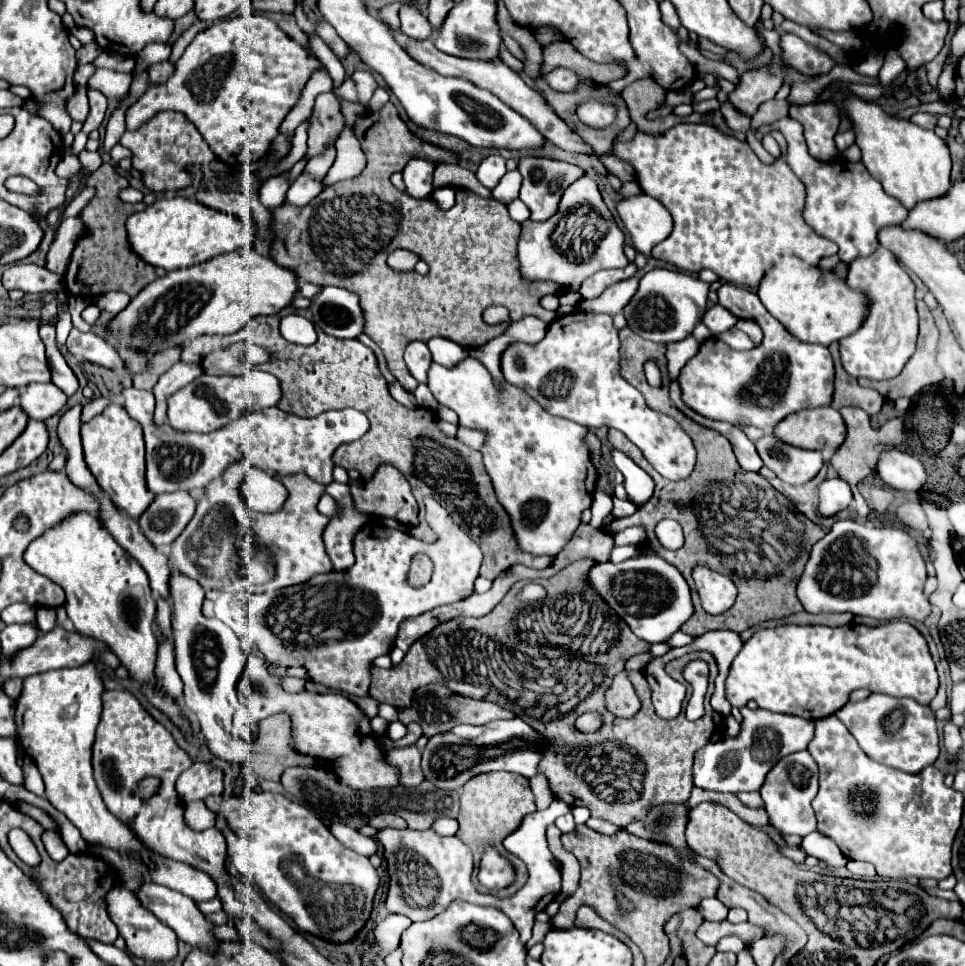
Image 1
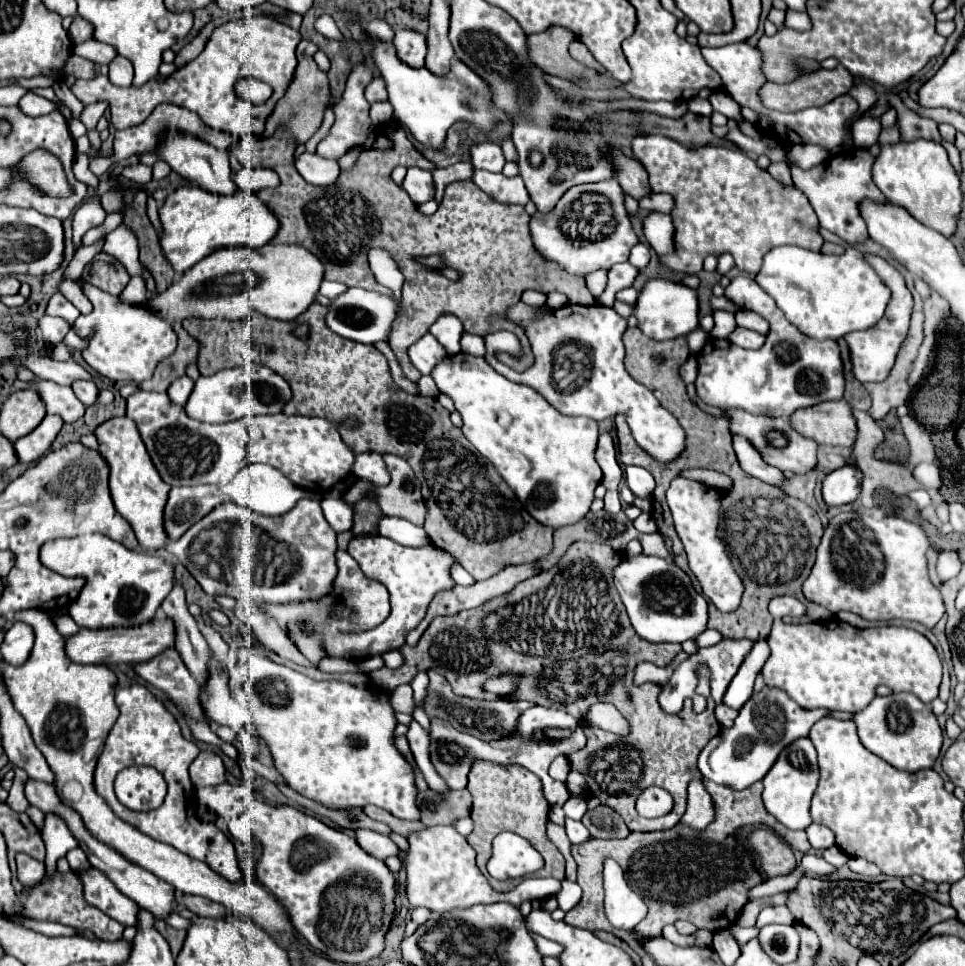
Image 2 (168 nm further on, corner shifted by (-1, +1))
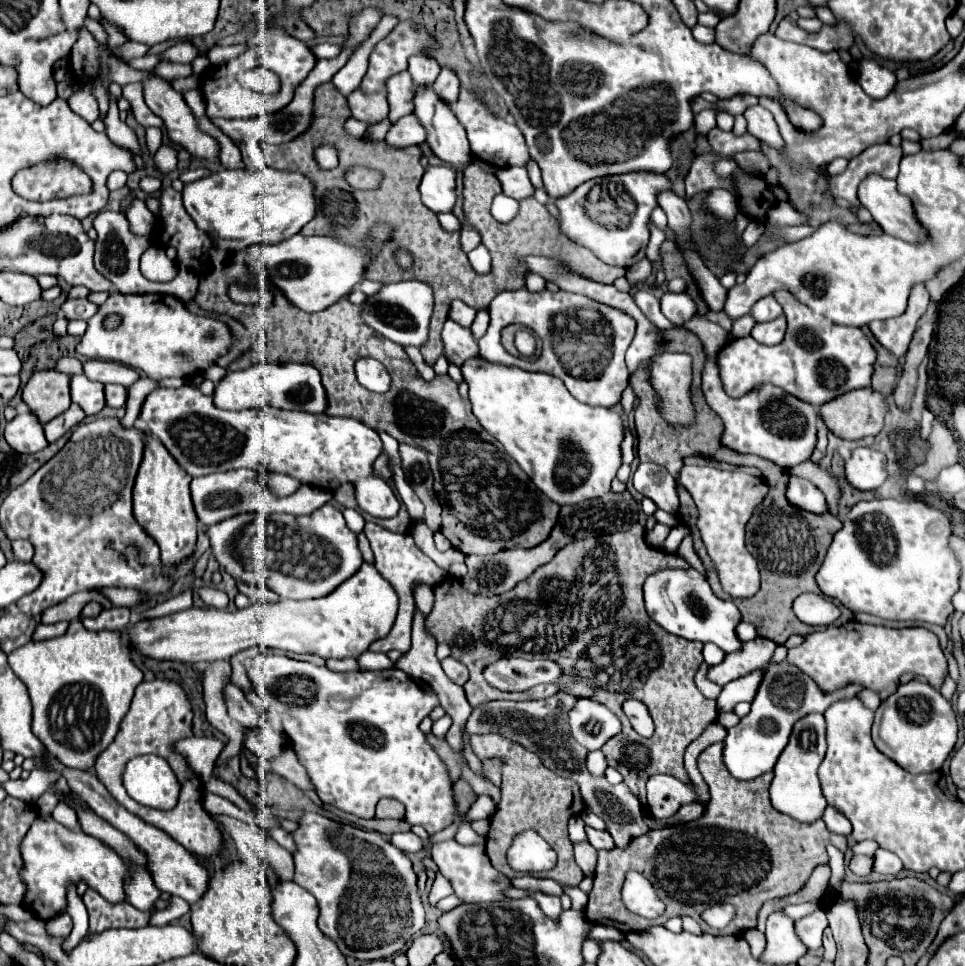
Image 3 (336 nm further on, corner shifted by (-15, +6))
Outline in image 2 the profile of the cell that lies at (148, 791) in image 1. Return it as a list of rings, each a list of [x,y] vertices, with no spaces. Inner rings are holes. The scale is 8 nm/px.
[[[126,767],[116,775],[114,793],[132,811],[158,809],[166,797],[166,781],[154,767]]]

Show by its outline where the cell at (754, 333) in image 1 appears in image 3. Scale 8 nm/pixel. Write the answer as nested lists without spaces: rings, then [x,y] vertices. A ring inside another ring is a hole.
[[[764,296],[752,306],[750,314],[754,316],[756,322],[770,322],[770,320],[776,320],[778,316],[782,316],[784,312],[782,312],[782,306],[774,300],[774,296]]]

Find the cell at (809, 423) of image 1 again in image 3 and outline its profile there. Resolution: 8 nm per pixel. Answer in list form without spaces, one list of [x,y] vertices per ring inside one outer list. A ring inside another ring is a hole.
[[[858,388],[820,406],[820,418],[832,434],[844,440],[876,436],[884,426],[886,400],[872,388]]]

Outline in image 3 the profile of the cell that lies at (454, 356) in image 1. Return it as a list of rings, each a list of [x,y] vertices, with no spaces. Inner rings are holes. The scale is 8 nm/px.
[[[454,300],[452,306],[450,306],[450,312],[448,312],[448,318],[450,320],[456,320],[456,324],[464,326],[464,328],[470,328],[472,326],[472,320],[476,316],[476,310],[472,310],[468,304],[464,304],[462,300]]]

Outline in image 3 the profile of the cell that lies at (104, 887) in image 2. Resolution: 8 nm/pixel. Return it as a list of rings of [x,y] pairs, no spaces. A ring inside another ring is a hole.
[[[52,816],[38,818],[22,840],[24,858],[24,882],[28,884],[28,894],[22,902],[26,910],[36,914],[40,920],[50,920],[66,910],[66,884],[78,882],[80,878],[108,902],[124,900],[124,862],[120,856],[104,846],[100,840],[86,836],[80,830],[68,830]]]

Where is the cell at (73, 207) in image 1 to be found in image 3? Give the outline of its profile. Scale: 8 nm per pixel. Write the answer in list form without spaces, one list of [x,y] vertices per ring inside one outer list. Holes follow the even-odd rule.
[[[146,128],[146,146],[148,146],[148,154],[154,156],[154,152],[160,148],[162,144],[162,130],[160,128]]]

